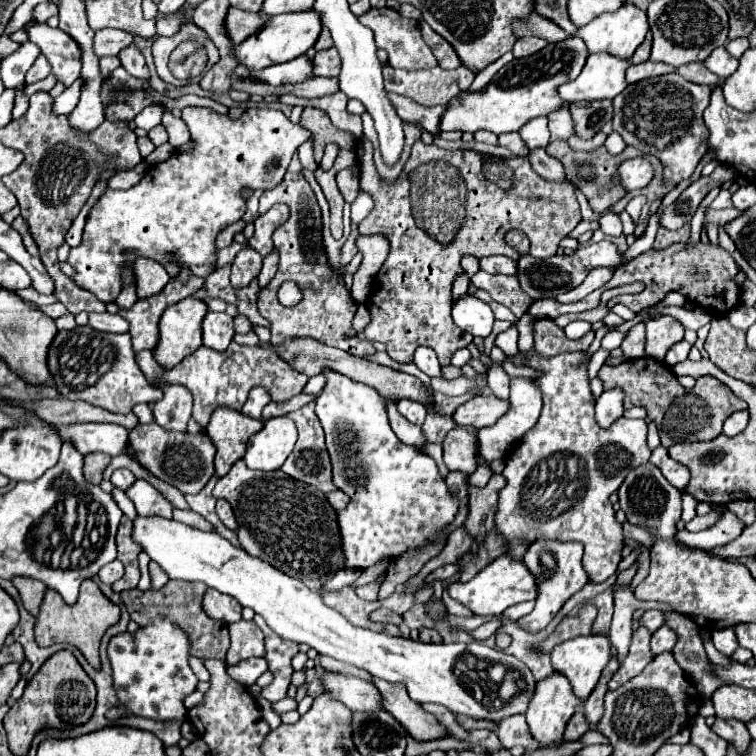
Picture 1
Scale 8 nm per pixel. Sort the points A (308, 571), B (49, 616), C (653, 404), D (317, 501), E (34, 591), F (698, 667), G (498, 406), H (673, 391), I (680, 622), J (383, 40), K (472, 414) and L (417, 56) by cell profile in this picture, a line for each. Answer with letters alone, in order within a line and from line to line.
A D
B
C H
E
F I
G K
J L

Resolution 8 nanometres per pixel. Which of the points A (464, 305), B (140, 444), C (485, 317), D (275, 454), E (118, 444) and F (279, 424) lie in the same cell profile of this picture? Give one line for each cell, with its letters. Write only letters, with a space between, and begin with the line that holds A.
A C
B
D F
E

